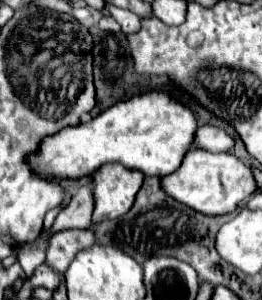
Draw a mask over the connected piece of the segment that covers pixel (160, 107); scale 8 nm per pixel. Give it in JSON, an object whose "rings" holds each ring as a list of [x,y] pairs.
{"rings":[[[169,88],[147,90],[145,94],[113,104],[91,122],[69,126],[59,134],[45,138],[41,150],[37,150],[29,162],[33,162],[33,170],[45,174],[45,178],[81,178],[109,162],[119,162],[145,176],[163,178],[181,166],[195,140],[197,128],[199,118],[191,108],[179,102],[175,92]]]}

